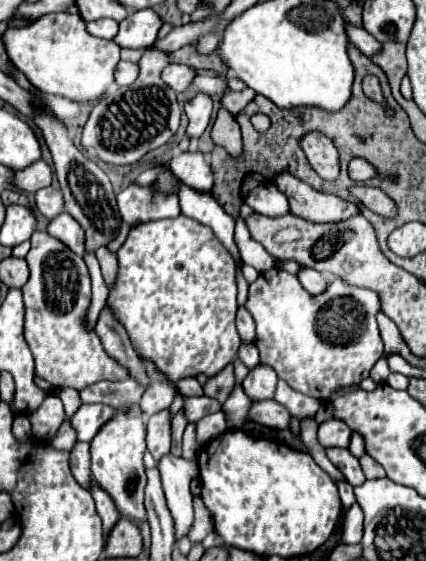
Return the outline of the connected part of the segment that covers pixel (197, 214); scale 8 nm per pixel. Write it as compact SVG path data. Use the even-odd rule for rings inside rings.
M176 179L178 189L180 189L180 207L182 213L196 219L198 223L210 227L214 231L214 235L222 241L222 245L230 251L230 255L234 257L236 263L240 263L240 253L234 241L234 217L228 215L224 211L224 207L218 203L218 199L214 199L212 191L190 191L190 187L186 187L180 179Z

